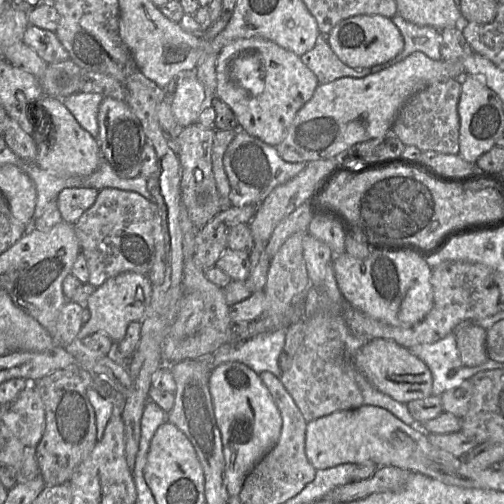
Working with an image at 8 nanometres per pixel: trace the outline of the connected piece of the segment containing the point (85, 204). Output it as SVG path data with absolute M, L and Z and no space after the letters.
M90 187L65 188L57 197L63 221L74 224L82 214L93 206L99 190Z

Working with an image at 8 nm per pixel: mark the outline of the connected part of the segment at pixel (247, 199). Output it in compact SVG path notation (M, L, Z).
M239 129L224 154L223 163L230 183L230 205L243 207L260 205L277 186L305 169L308 162L287 162L275 147Z

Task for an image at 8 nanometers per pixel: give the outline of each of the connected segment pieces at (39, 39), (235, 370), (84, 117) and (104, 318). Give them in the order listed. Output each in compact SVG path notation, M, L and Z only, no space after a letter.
M29 25L23 41L46 63L59 63L70 59L69 52L62 45L55 32Z
M226 362L210 373L209 388L225 460L225 485L229 496L238 496L255 464L277 443L282 417L259 374L240 362Z
M83 92L62 98L63 104L77 122L96 139L99 133L97 115L103 98L104 96L98 93Z
M123 272L107 279L88 297L85 307L90 311L90 319L83 324L76 339L83 340L96 332L105 332L117 345L125 337L129 323L141 322L147 316L152 291L153 285L145 274Z

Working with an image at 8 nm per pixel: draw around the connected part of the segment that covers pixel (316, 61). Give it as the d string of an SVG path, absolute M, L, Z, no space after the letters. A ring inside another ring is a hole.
M325 37L312 50L301 56L302 62L317 76L319 84L327 84L342 77L363 78L371 68L352 68L334 53Z

